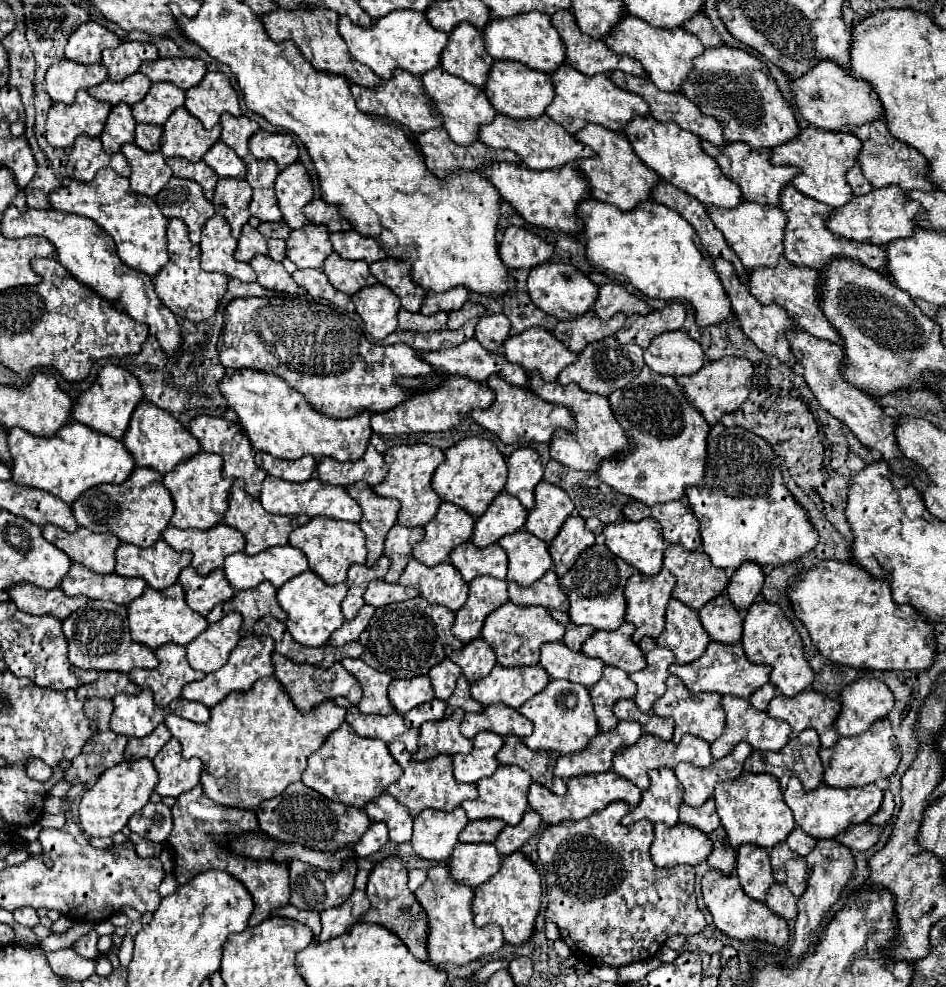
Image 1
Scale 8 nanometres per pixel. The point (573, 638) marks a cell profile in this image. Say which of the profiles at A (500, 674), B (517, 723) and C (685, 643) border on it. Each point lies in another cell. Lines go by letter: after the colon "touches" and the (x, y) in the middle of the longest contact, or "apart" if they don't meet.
A: apart
B: apart
C: apart

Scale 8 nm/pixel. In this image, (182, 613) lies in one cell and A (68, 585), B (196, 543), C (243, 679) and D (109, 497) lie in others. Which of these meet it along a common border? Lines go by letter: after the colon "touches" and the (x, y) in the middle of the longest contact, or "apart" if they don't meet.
A: touches (138, 595)
B: apart
C: apart
D: apart

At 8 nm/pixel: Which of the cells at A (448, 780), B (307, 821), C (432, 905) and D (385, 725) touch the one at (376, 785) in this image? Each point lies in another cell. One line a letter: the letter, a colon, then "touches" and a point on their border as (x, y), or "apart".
A: touches (396, 762)
B: touches (328, 798)
C: apart
D: touches (363, 736)

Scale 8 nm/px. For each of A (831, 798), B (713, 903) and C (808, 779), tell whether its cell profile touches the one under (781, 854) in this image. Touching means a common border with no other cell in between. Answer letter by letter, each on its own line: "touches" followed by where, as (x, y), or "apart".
A: apart
B: apart
C: apart

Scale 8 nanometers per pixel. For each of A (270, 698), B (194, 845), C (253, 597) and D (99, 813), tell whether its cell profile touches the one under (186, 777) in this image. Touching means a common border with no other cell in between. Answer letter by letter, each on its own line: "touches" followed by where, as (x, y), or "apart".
A: touches (190, 758)
B: touches (187, 790)
C: apart
D: touches (156, 774)

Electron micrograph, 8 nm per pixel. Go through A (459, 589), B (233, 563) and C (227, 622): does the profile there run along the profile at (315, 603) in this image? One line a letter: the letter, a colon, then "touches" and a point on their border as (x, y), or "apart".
A: apart
B: touches (292, 577)
C: apart

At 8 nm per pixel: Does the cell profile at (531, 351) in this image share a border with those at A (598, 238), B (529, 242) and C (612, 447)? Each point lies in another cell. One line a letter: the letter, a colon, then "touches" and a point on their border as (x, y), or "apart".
A: apart
B: apart
C: touches (541, 376)

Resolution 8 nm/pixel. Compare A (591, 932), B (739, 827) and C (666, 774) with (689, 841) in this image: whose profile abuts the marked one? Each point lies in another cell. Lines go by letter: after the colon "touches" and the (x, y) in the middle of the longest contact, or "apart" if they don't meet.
A: touches (657, 864)
B: apart
C: touches (666, 824)

